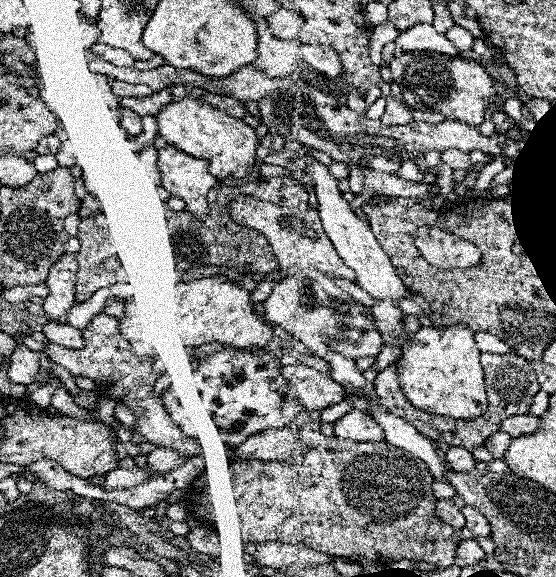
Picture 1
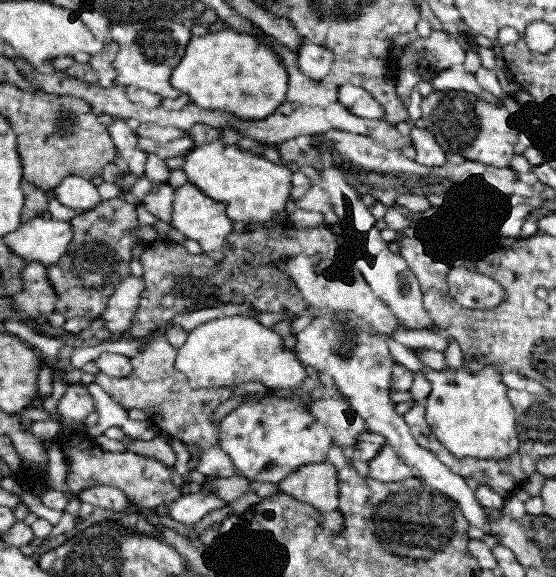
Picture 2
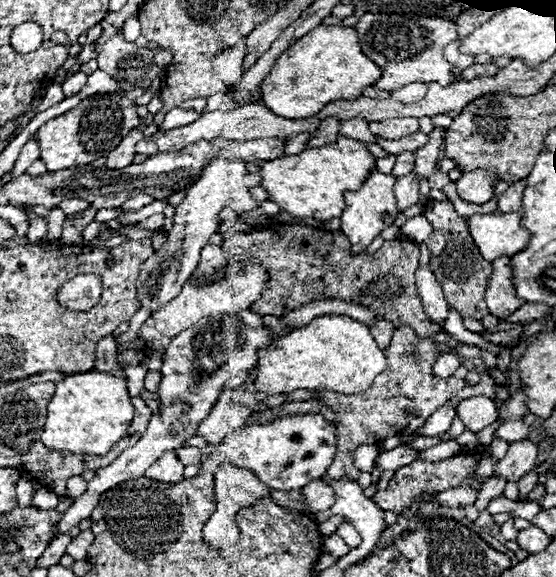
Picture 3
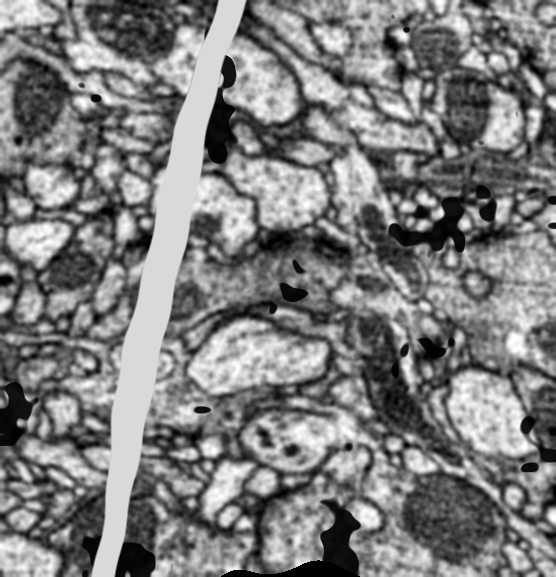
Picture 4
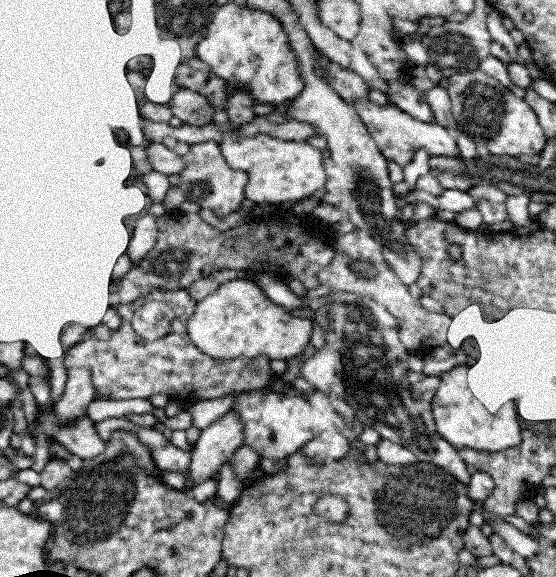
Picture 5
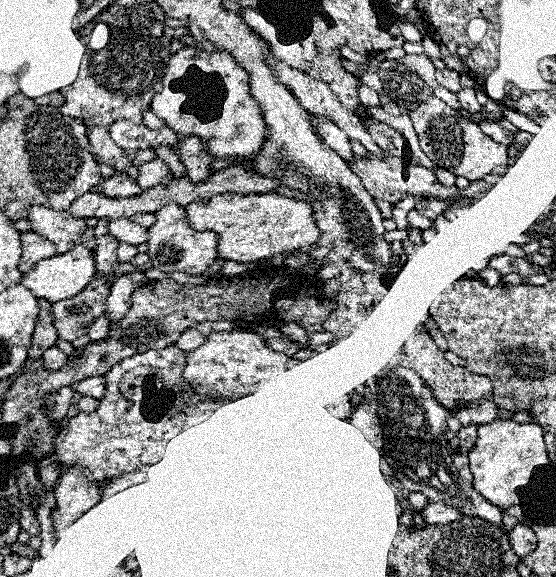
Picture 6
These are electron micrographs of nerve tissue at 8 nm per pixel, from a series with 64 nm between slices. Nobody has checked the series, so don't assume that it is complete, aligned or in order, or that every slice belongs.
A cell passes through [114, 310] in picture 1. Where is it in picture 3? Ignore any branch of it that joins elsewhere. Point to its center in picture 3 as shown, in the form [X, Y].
[382, 331]

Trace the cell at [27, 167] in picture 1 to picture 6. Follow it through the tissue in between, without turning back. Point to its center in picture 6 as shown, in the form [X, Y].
[58, 226]

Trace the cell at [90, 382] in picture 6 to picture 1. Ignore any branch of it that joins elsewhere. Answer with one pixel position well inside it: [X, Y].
[63, 334]

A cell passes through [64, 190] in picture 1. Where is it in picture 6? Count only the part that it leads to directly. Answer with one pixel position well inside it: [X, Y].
[75, 314]

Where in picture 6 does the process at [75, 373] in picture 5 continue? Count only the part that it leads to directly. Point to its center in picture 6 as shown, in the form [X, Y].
[75, 496]

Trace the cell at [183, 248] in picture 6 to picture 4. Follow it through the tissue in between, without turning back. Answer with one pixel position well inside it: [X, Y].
[218, 212]

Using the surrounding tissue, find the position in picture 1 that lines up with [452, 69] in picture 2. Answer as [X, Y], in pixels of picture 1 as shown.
[424, 29]

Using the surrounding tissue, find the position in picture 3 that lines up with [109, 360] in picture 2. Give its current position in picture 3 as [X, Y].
[445, 364]

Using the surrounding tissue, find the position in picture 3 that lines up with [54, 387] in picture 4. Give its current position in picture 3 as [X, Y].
[481, 392]

